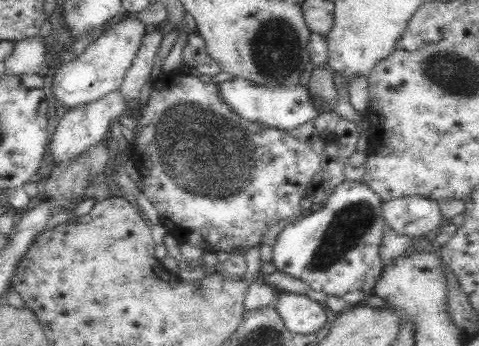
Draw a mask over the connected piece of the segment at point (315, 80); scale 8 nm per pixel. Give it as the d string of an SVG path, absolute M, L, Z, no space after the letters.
M328 64L326 67L315 68L307 90L314 109L318 109L318 115L334 111L339 92Z

